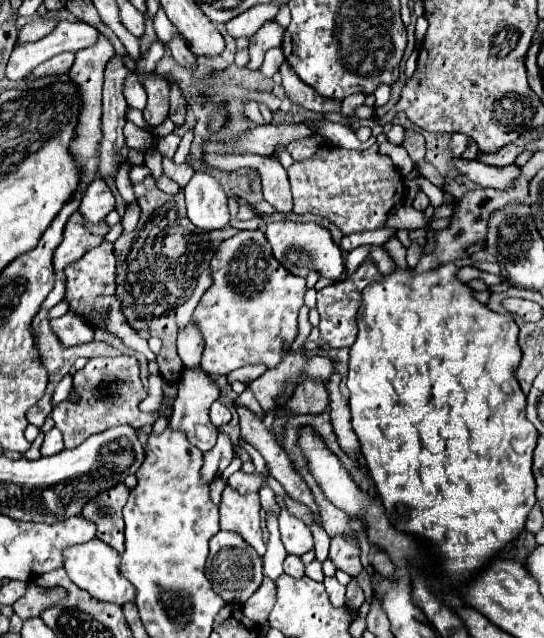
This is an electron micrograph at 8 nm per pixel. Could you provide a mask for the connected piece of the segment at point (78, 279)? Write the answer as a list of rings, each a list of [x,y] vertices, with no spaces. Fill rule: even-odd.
[[[109,241],[101,243],[101,247],[95,247],[87,255],[83,255],[83,259],[79,259],[77,263],[71,263],[69,267],[65,267],[65,301],[69,303],[69,311],[83,317],[83,321],[89,323],[91,327],[105,329],[111,335],[119,337],[125,347],[139,351],[141,355],[147,357],[147,361],[155,361],[155,355],[151,353],[147,341],[143,341],[137,335],[137,331],[129,327],[127,317],[123,315],[121,301],[115,293],[115,287],[117,287],[117,283],[115,283],[115,253],[113,253],[113,243],[109,243]]]

